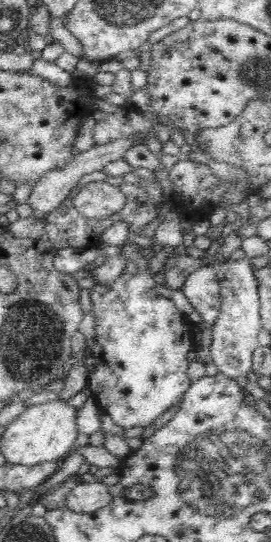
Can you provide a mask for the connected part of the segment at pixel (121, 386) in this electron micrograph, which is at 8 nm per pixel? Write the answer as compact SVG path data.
M134 243L123 246L121 253L128 263L122 275L111 284L98 284L90 292L95 339L102 346L102 354L98 364L89 371L87 387L97 407L125 430L130 427L155 427L154 421L183 399L192 383L188 375L188 353L194 351L194 330L197 328L186 314L178 310L172 299L154 292L157 283L150 273L148 259L139 251L141 247Z

